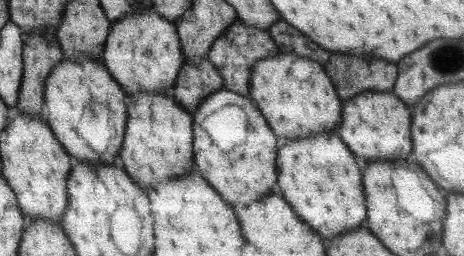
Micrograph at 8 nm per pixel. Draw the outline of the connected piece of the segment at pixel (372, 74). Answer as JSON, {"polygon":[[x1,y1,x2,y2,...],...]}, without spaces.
{"polygon":[[330,55,324,73,330,77,337,96,344,101,362,91,390,92,396,79,396,65,388,65,380,59]]}

